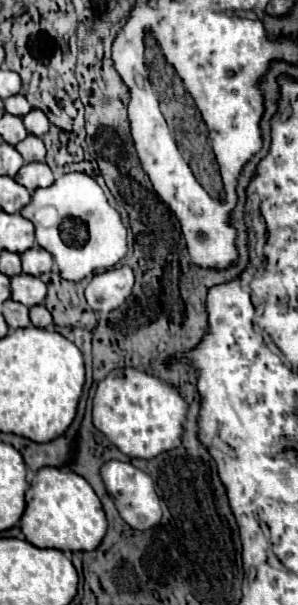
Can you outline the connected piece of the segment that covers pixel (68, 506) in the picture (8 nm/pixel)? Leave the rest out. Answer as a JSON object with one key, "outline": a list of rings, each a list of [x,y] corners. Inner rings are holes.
{"outline":[[[40,468],[26,492],[26,510],[20,520],[20,528],[30,544],[36,548],[56,550],[94,550],[106,534],[106,516],[102,504],[90,484],[74,474],[58,468]]]}

